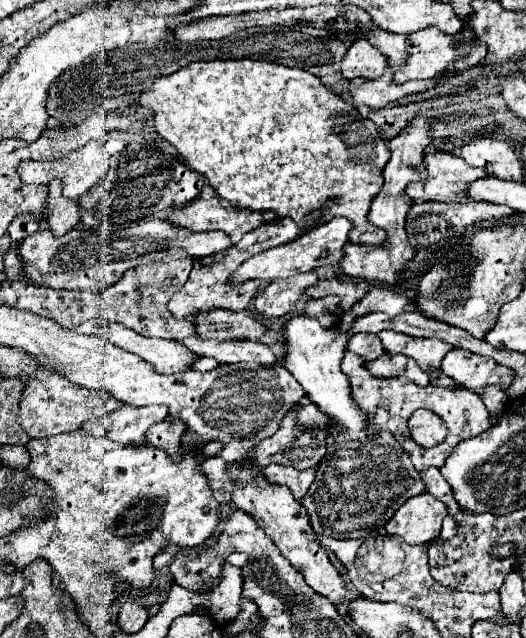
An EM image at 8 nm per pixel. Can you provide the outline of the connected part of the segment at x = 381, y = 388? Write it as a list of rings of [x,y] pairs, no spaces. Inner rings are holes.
[[[345,353],[341,369],[343,373],[349,377],[351,381],[351,397],[357,403],[357,407],[367,413],[367,431],[391,431],[393,437],[401,443],[401,447],[405,449],[405,453],[411,457],[415,469],[425,471],[429,467],[441,467],[445,465],[445,459],[449,457],[449,453],[453,453],[453,449],[457,447],[459,441],[475,437],[483,431],[489,429],[489,413],[483,405],[483,401],[475,395],[469,393],[465,389],[443,389],[443,387],[419,387],[413,381],[407,381],[405,377],[397,377],[397,379],[377,379],[373,375],[369,375],[363,369],[363,359],[357,357],[355,353]],[[415,409],[430,409],[433,413],[441,415],[441,419],[445,421],[449,435],[447,439],[433,447],[433,449],[425,449],[421,445],[415,445],[415,441],[409,435],[409,427],[407,427],[407,419],[411,417],[411,413]]]

